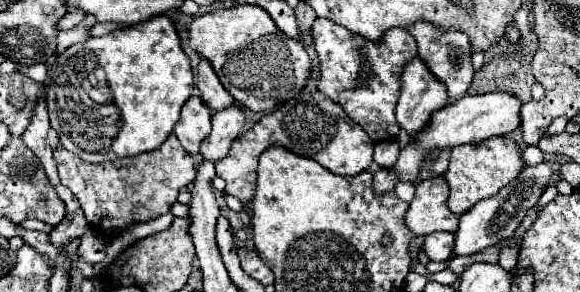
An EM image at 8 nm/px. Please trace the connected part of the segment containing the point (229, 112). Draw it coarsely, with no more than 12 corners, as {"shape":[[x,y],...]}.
{"shape":[[237,106],[215,112],[213,130],[199,154],[209,162],[225,158],[243,130]]}

